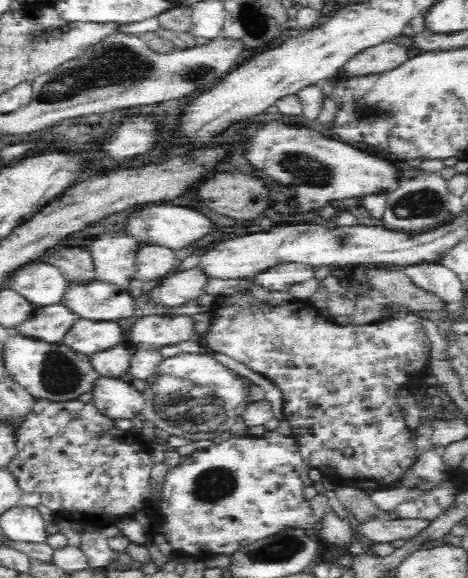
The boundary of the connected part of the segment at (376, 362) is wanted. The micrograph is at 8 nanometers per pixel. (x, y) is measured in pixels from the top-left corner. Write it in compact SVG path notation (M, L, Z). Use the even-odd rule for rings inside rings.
M242 288L241 291L236 291L234 295L216 296L216 300L213 303L210 311L212 319L210 321L212 325L207 329L205 335L206 347L210 351L216 351L216 353L226 354L227 357L232 357L240 363L244 363L246 367L260 373L263 377L267 377L274 385L278 386L278 389L282 391L283 398L283 417L292 425L291 431L294 433L293 438L299 443L299 450L304 459L306 467L310 469L319 469L321 473L329 478L335 485L350 485L359 487L361 490L366 489L384 489L386 487L397 486L400 475L410 468L414 461L417 459L415 456L415 440L416 433L411 431L404 423L404 416L402 416L402 410L397 405L394 405L395 400L392 401L392 397L395 397L394 391L401 386L412 387L414 382L423 379L423 370L425 364L425 346L429 344L425 331L421 325L419 317L413 313L406 313L405 311L394 310L389 319L384 319L377 324L358 327L356 325L348 324L345 326L336 325L334 321L328 321L327 317L323 317L320 310L317 309L309 299L296 299L295 301L286 301L282 305L269 305L268 303L262 303L258 297L254 297L251 289ZM418 376L416 381L412 383L408 382L408 377ZM346 449L352 449L352 455L346 457L344 451Z

